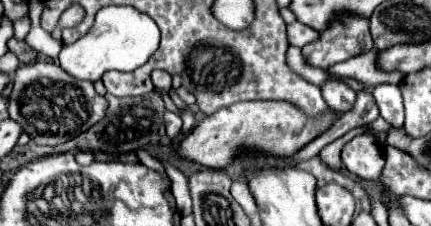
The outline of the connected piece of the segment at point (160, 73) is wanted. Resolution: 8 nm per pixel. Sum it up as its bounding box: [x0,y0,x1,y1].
[152,70,172,90]

